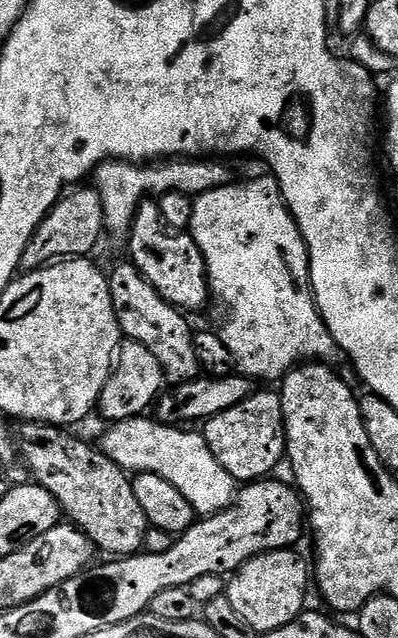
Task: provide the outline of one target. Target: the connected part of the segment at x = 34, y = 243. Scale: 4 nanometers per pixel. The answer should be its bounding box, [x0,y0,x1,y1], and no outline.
[22,184,105,272]

